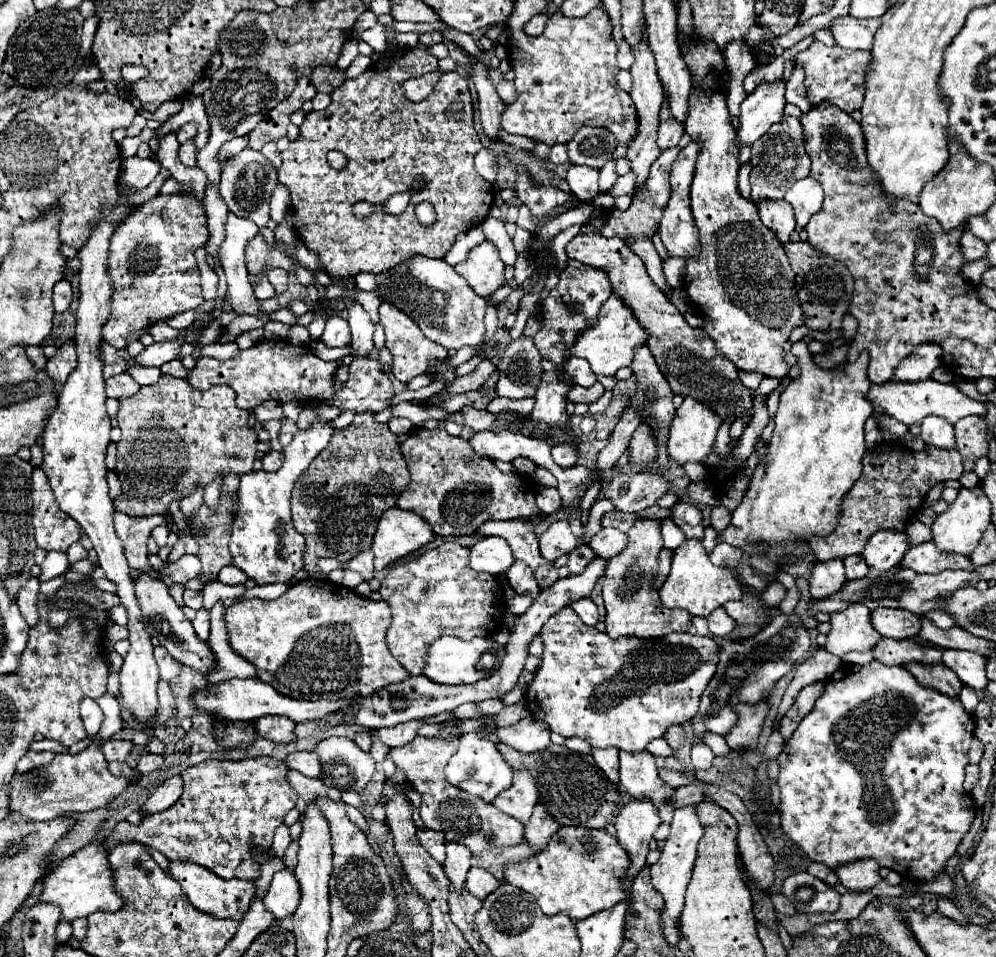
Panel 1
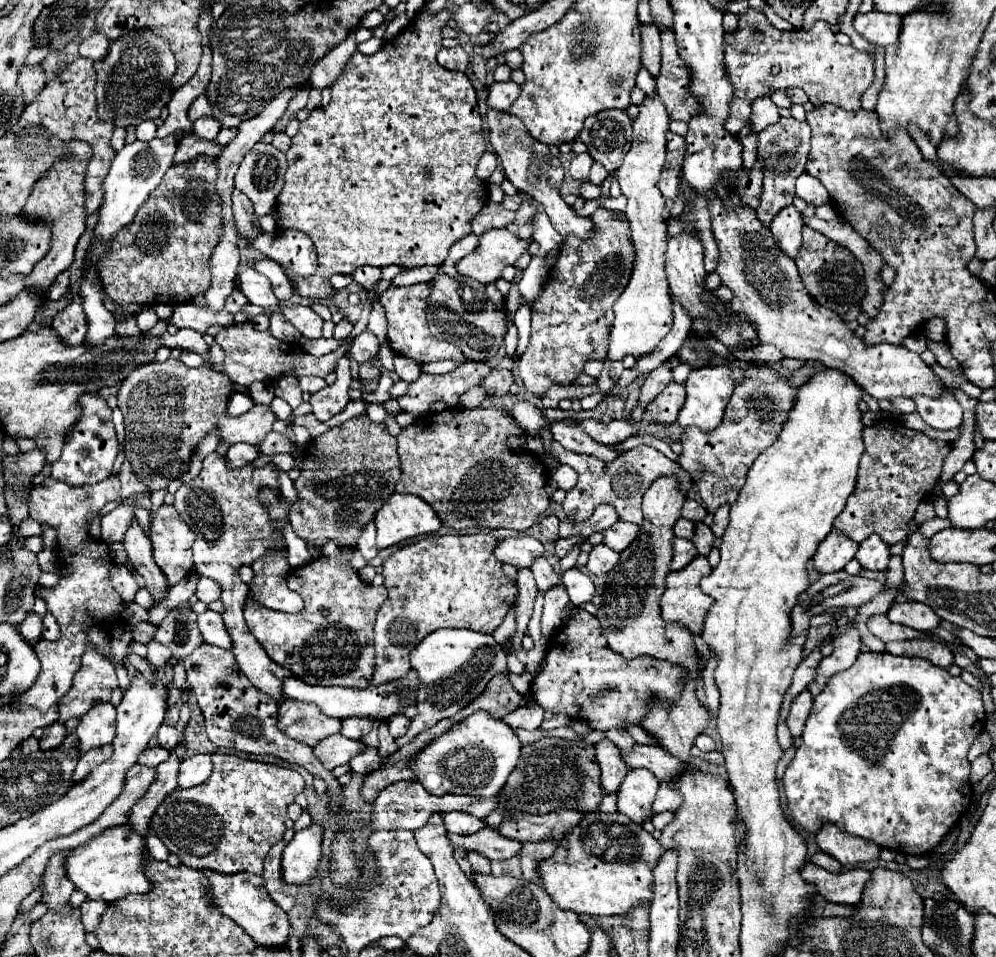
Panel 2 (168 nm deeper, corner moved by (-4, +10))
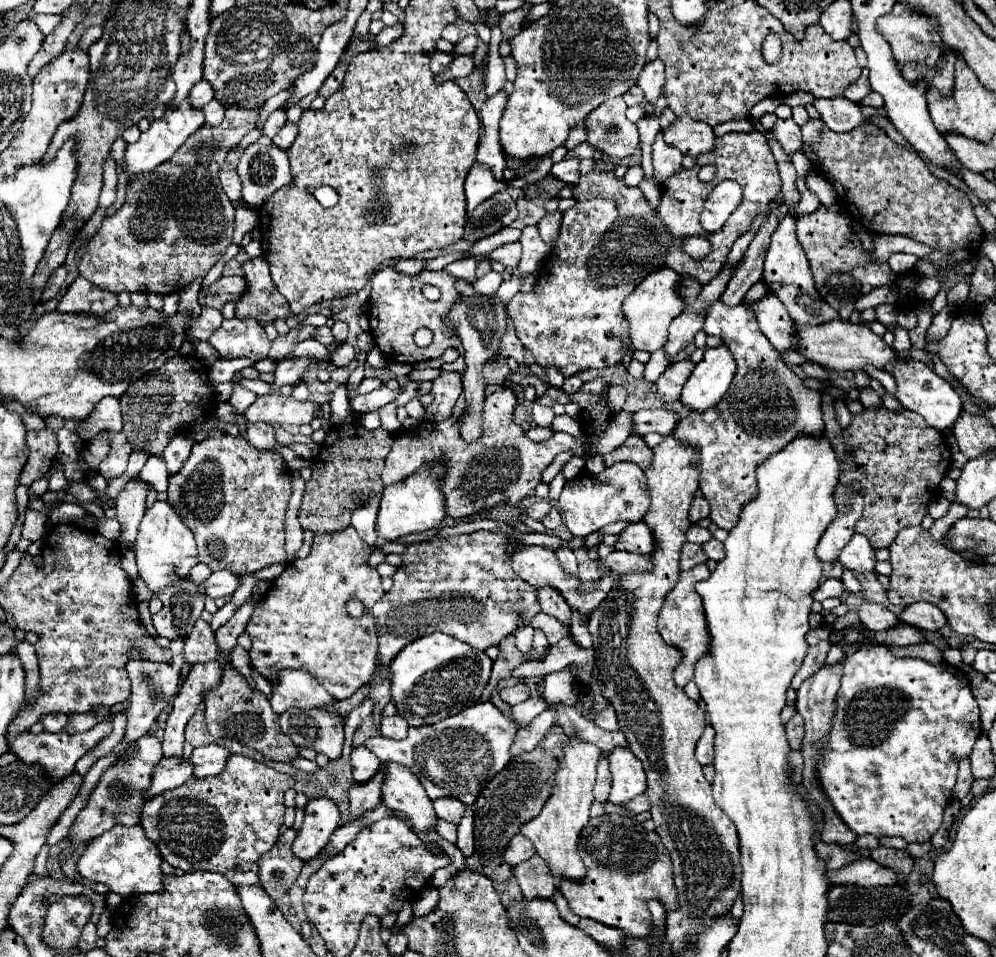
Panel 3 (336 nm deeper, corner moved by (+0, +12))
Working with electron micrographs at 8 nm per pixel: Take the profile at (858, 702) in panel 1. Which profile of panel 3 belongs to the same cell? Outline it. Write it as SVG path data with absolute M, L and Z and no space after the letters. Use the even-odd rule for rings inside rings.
M884 645L858 649L844 663L832 729L820 743L816 779L838 817L856 835L902 837L906 843L926 843L938 831L944 809L952 799L958 759L970 755L980 731L978 703L962 669L948 663L932 665L918 657L896 657Z

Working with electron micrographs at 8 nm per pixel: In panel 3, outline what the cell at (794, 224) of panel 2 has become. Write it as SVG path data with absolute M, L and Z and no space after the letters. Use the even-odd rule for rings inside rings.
M788 213L780 221L778 229L772 233L772 241L766 251L766 261L764 261L764 277L770 283L776 297L786 305L790 317L796 323L814 325L814 323L826 323L826 321L838 319L838 313L834 313L834 309L830 309L830 305L826 305L826 301L822 301L822 297L818 295L818 291L814 287L814 279L810 273L804 249L796 237L796 219L792 213Z

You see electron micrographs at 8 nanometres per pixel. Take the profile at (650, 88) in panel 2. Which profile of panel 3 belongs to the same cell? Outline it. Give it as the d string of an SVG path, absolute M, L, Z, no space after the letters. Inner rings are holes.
M659 116L640 119L636 125L642 143L641 167L644 171L644 180L649 180L653 177L652 144L656 135L661 131Z

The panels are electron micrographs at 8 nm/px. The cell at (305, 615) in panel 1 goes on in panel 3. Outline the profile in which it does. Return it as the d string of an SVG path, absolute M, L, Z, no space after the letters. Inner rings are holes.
M348 527L336 535L316 535L312 551L306 559L296 559L286 565L280 577L270 583L262 605L254 611L252 619L246 625L246 633L252 639L250 661L258 673L274 681L282 669L304 669L318 679L320 685L328 689L334 699L346 699L358 689L358 685L372 679L376 669L376 621L370 613L362 617L352 617L346 613L350 597L356 597L366 611L384 595L380 575L368 565L370 547L358 537L358 533Z

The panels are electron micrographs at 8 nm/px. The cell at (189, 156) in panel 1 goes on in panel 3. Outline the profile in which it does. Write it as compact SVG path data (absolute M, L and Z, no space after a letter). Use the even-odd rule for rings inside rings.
M210 101L204 109L204 117L206 117L206 121L204 121L204 125L220 125L222 123L222 119L224 119L224 107L218 103L218 101Z

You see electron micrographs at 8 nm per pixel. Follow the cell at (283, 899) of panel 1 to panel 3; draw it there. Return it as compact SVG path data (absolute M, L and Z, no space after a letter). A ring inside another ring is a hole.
M312 799L306 807L304 823L292 843L292 853L302 859L310 861L316 857L328 843L330 835L338 827L340 811L338 807L328 799Z

